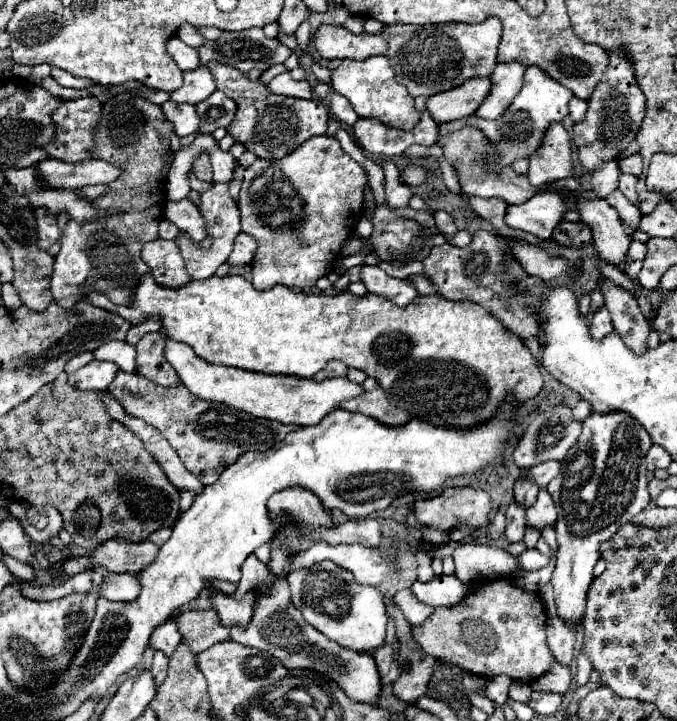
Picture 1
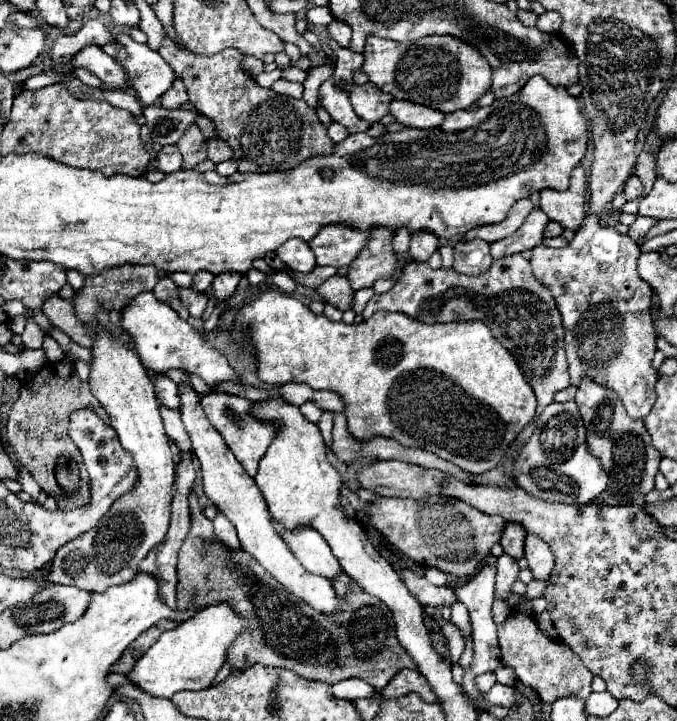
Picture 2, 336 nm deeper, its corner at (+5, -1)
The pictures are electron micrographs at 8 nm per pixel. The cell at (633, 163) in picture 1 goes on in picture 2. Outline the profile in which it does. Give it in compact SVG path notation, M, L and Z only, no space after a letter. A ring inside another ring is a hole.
M629 176L627 178L627 182L625 182L625 198L627 200L635 200L635 198L639 198L641 196L641 192L643 192L643 184L641 184L641 180L639 180L639 176Z

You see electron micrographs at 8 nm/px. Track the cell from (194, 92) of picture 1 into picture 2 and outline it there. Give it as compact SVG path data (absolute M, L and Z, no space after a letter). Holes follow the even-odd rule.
M127 34L117 36L121 44L127 48L127 60L121 62L129 74L131 88L137 92L137 98L143 106L153 104L161 94L165 94L173 82L175 72L173 68L147 44L133 42Z

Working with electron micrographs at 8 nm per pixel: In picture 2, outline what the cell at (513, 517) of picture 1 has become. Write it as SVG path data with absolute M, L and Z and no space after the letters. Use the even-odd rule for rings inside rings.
M505 552L497 558L497 584L495 584L495 594L499 598L507 598L511 592L511 584L515 582L519 574L519 566L517 560L507 556Z

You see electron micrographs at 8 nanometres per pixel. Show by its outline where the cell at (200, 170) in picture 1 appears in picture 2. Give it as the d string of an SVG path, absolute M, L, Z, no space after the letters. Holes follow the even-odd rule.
M193 124L187 128L185 136L177 144L181 156L183 156L183 166L181 170L193 170L199 162L207 160L207 138L203 136L201 128Z

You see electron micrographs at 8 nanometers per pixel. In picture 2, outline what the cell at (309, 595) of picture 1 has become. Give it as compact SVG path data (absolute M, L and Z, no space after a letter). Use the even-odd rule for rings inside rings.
M187 382L181 384L181 416L183 416L185 430L187 430L187 434L191 438L191 444L193 444L193 454L201 462L205 496L209 500L213 500L215 506L237 528L241 548L245 552L249 552L253 558L257 558L257 562L279 584L283 584L293 596L301 598L307 606L311 606L311 608L315 608L317 612L323 612L323 614L337 614L339 612L339 596L335 594L333 584L323 576L315 576L315 574L307 572L303 568L303 564L299 564L299 560L295 558L295 554L291 552L291 548L287 546L283 536L275 530L273 520L269 516L267 502L265 502L261 490L257 488L255 480L245 472L245 468L237 462L233 452L227 448L225 440L211 426L211 422L207 420L203 408L199 404L197 392L193 392L193 388Z

